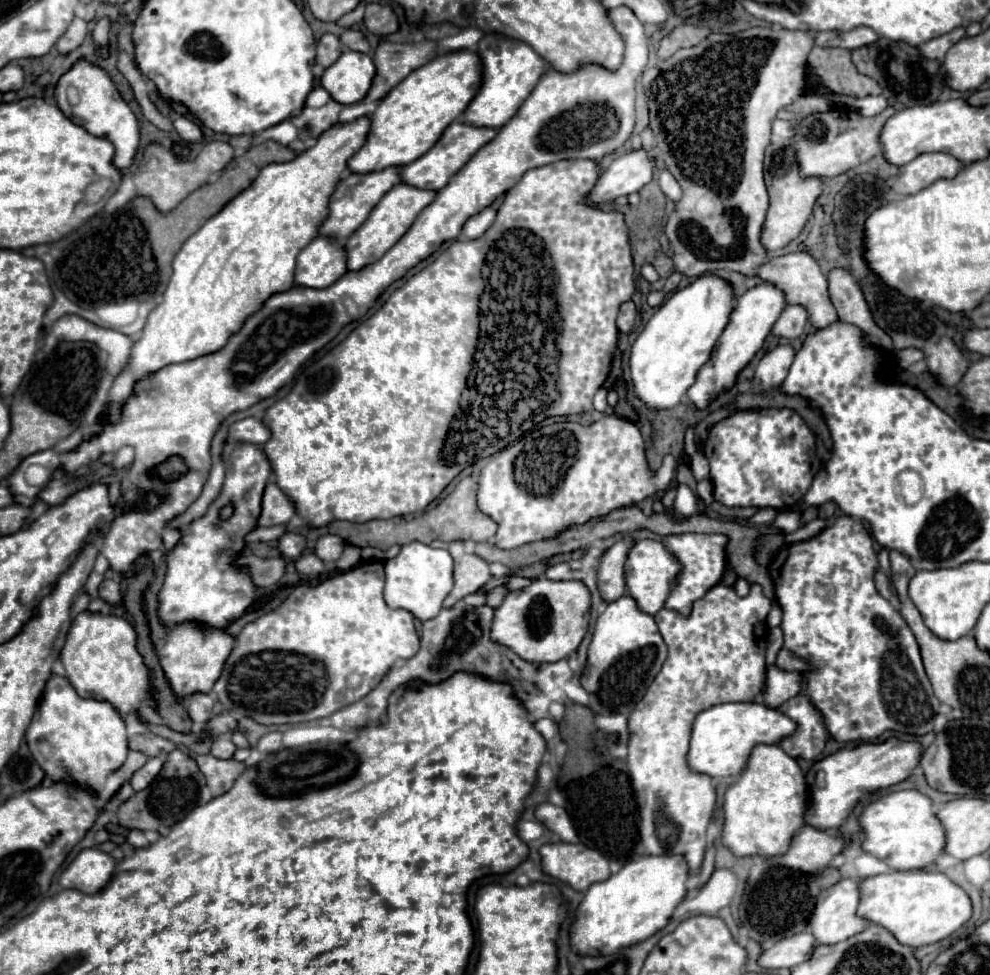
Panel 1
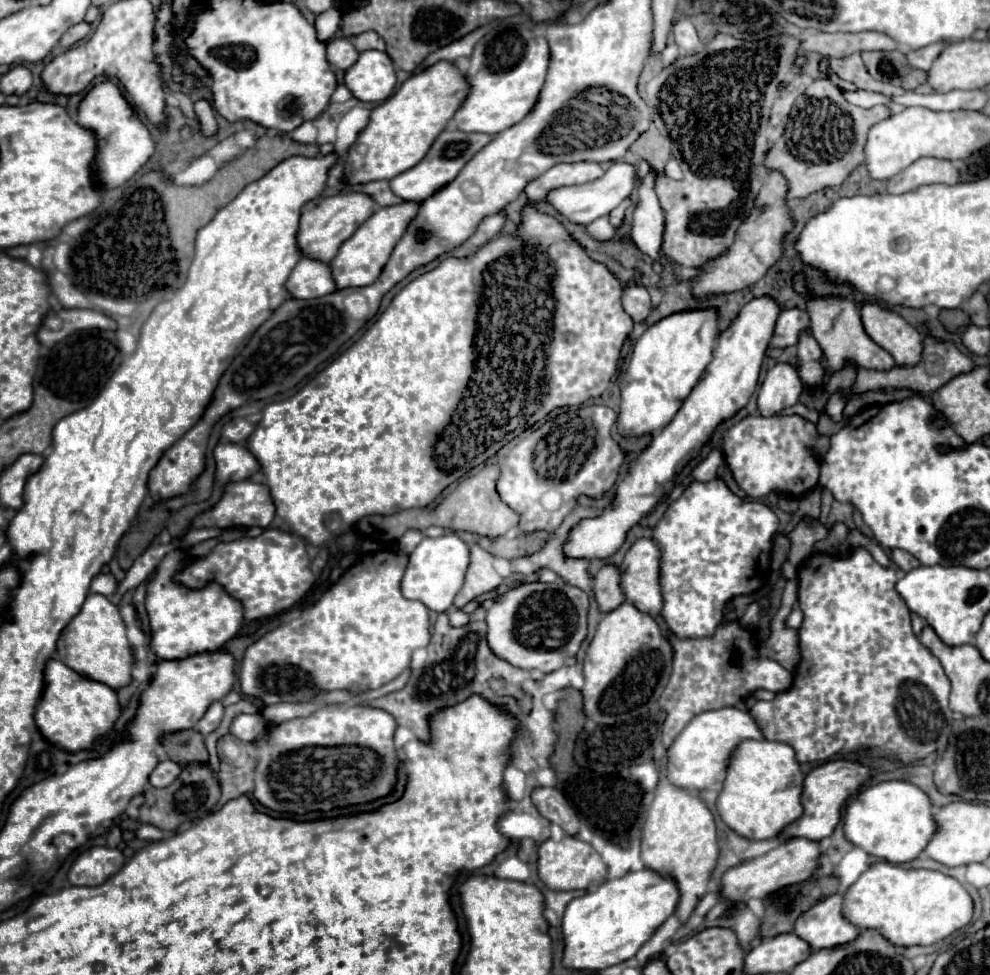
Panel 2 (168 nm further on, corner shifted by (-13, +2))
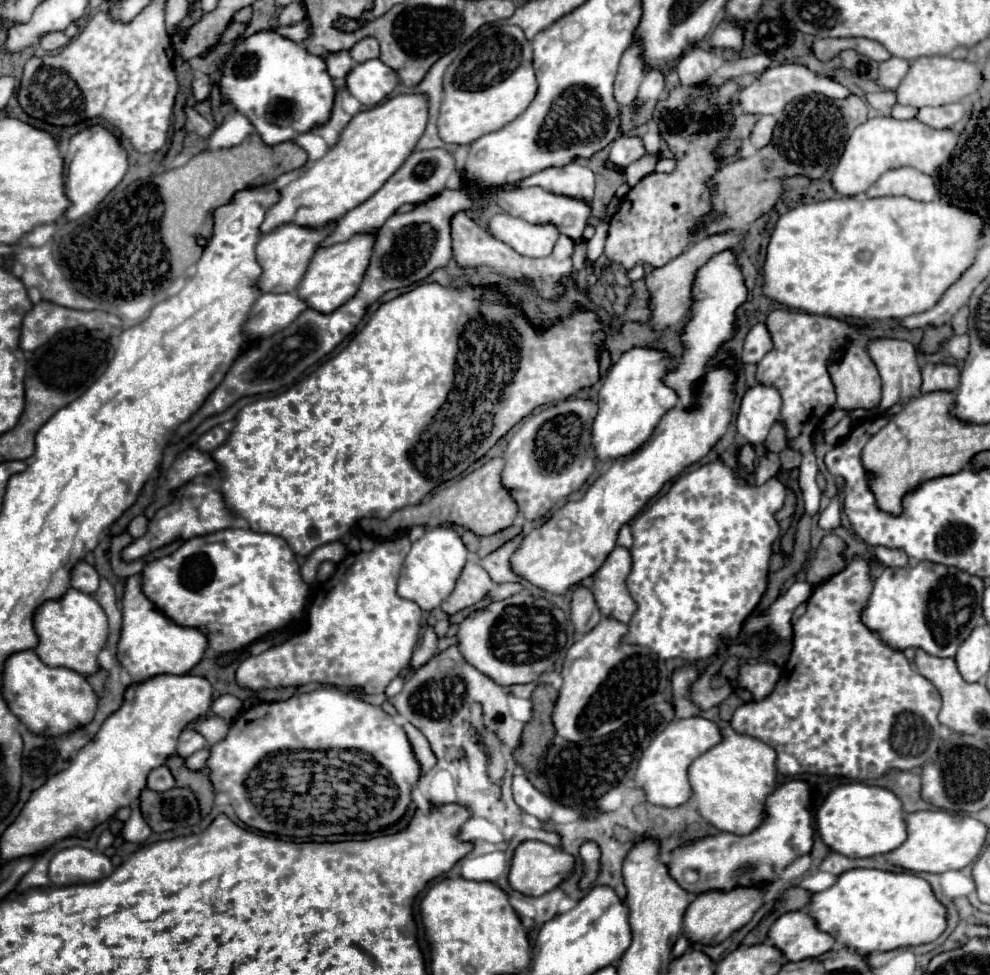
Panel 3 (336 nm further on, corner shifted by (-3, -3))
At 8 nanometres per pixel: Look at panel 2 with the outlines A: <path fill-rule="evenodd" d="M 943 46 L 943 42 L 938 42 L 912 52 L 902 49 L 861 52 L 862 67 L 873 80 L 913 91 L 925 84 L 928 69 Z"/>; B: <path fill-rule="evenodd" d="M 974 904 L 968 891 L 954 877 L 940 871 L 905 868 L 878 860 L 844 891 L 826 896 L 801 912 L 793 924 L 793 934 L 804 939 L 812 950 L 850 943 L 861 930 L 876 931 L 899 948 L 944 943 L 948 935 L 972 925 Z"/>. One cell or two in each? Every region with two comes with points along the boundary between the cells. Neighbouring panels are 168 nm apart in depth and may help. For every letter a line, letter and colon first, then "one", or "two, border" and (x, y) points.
A: two, border (905, 51), (904, 57), (907, 65), (911, 69), (926, 72)
B: two, border (843, 891), (841, 914), (860, 930)

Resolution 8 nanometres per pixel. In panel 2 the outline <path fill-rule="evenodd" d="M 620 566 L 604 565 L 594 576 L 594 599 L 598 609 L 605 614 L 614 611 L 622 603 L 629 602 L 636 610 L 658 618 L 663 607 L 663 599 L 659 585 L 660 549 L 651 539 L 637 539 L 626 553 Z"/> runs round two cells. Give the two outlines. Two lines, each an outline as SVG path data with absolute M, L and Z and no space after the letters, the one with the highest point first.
M637 539L626 553L620 566L617 566L620 574L620 588L624 592L625 602L632 603L636 610L658 618L663 607L663 599L659 585L660 574L660 549L651 539Z
M616 564L604 565L594 576L593 585L594 599L601 613L614 611L622 603L625 603L624 592L620 588L620 574Z

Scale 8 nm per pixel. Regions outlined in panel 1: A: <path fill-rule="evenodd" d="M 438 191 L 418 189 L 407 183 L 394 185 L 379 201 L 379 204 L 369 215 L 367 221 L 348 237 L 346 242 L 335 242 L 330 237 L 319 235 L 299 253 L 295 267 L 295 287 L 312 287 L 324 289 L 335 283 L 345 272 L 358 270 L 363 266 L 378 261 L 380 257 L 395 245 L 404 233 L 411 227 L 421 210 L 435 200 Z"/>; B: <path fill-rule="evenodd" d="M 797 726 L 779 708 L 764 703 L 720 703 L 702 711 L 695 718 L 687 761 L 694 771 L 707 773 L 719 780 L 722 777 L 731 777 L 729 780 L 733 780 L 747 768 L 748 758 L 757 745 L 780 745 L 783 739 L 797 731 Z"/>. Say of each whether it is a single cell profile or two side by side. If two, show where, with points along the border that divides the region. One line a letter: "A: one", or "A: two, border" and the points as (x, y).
A: two, border (343, 243), (346, 251), (346, 268), (348, 270)
B: one

